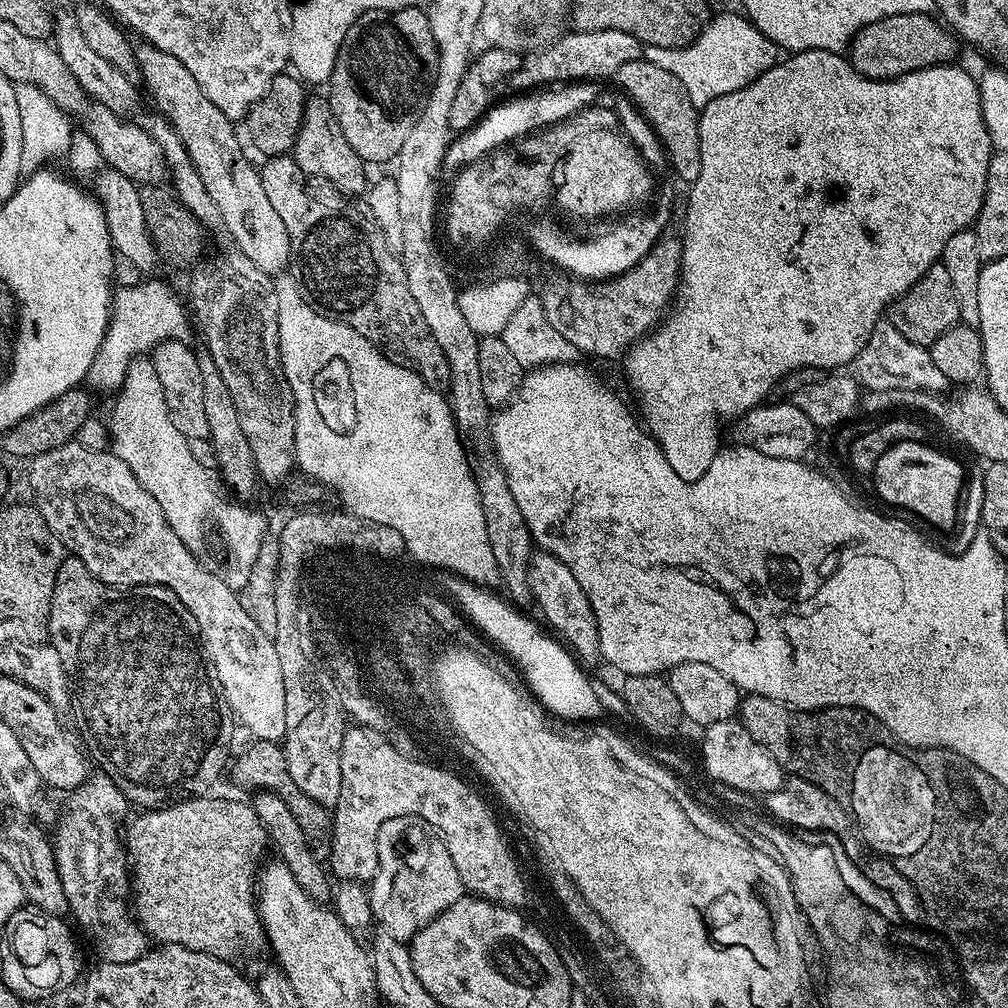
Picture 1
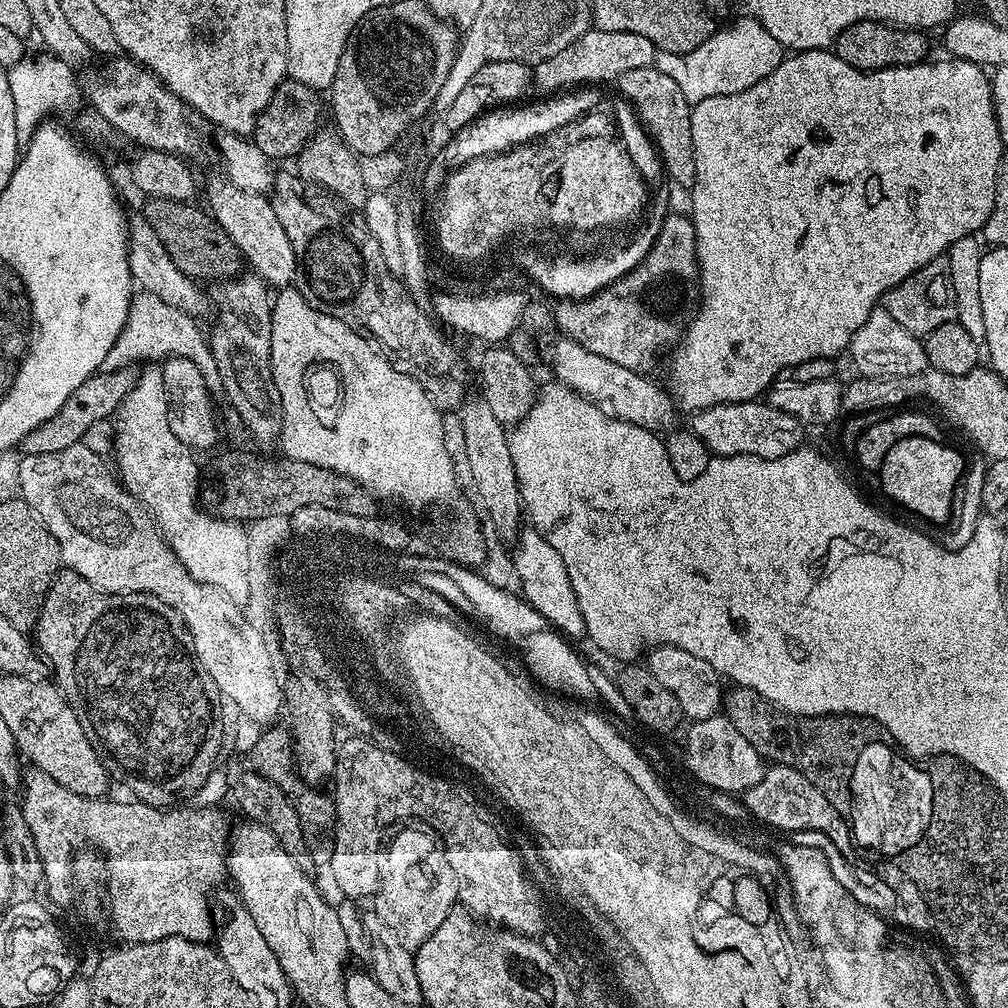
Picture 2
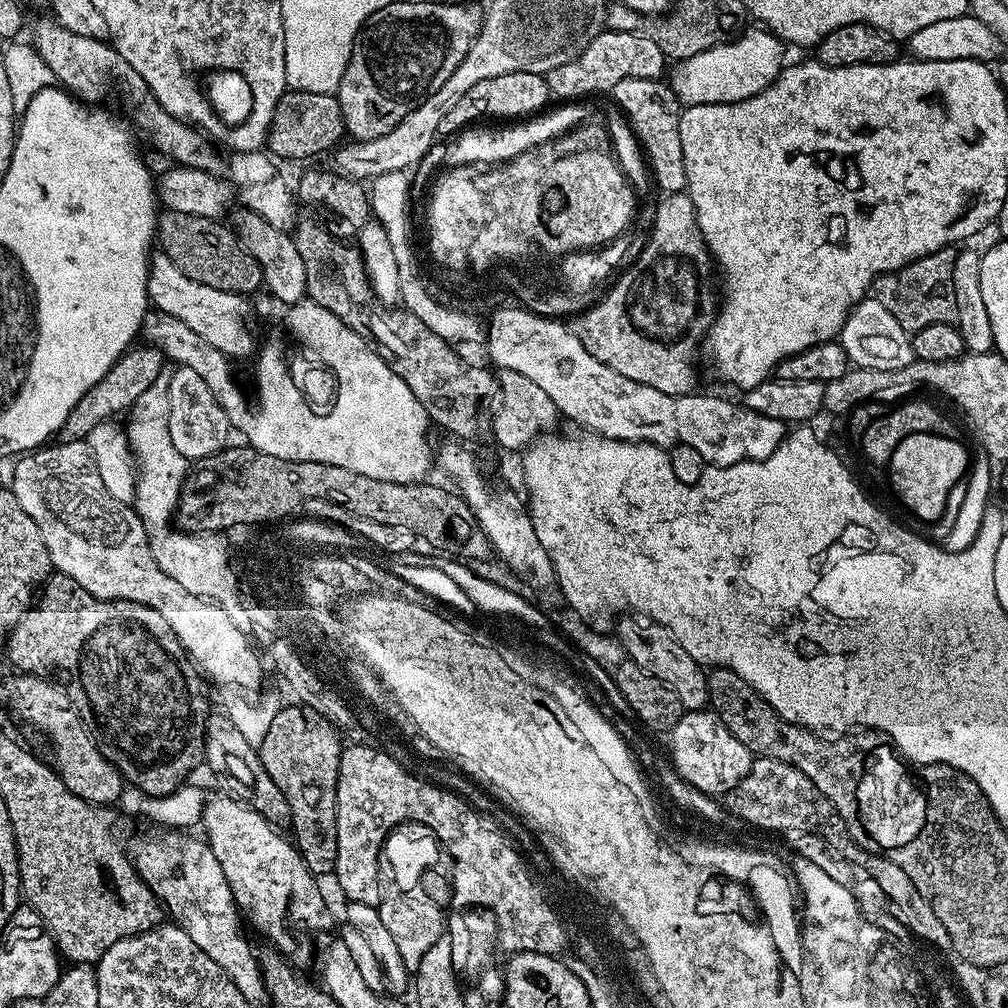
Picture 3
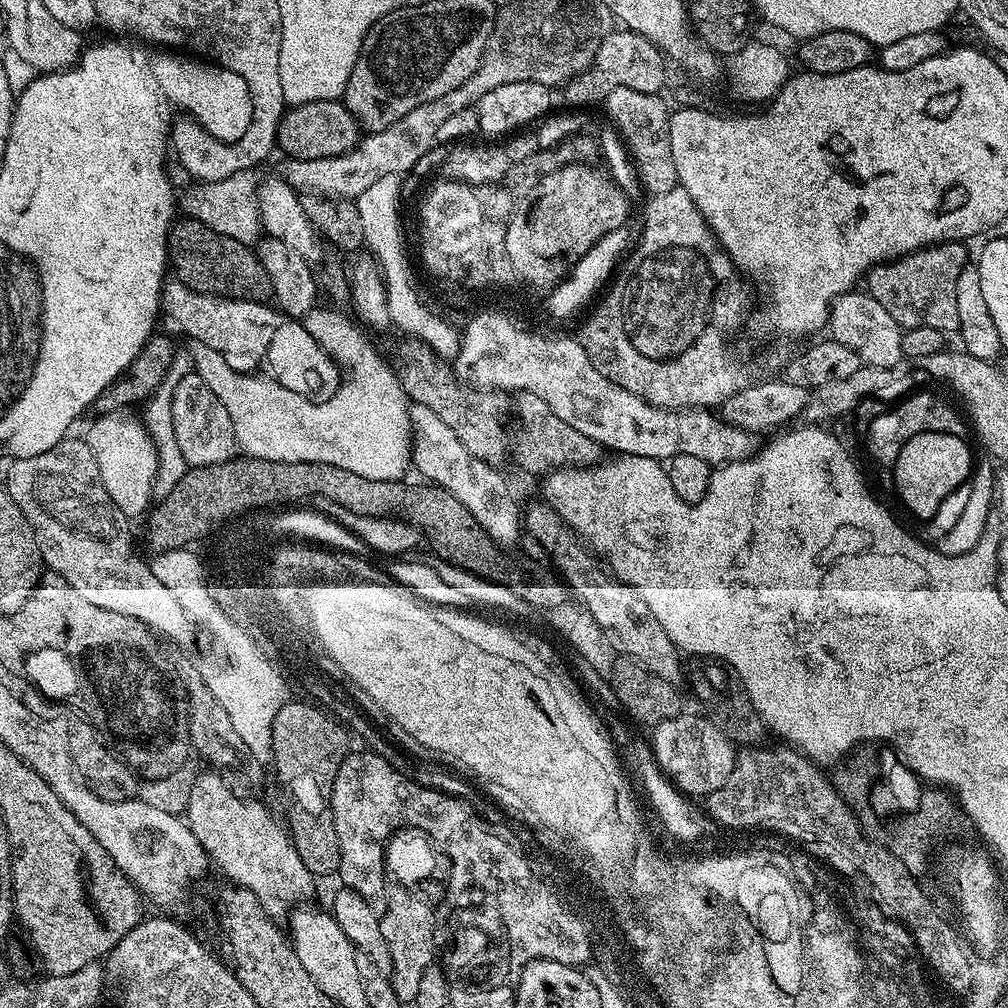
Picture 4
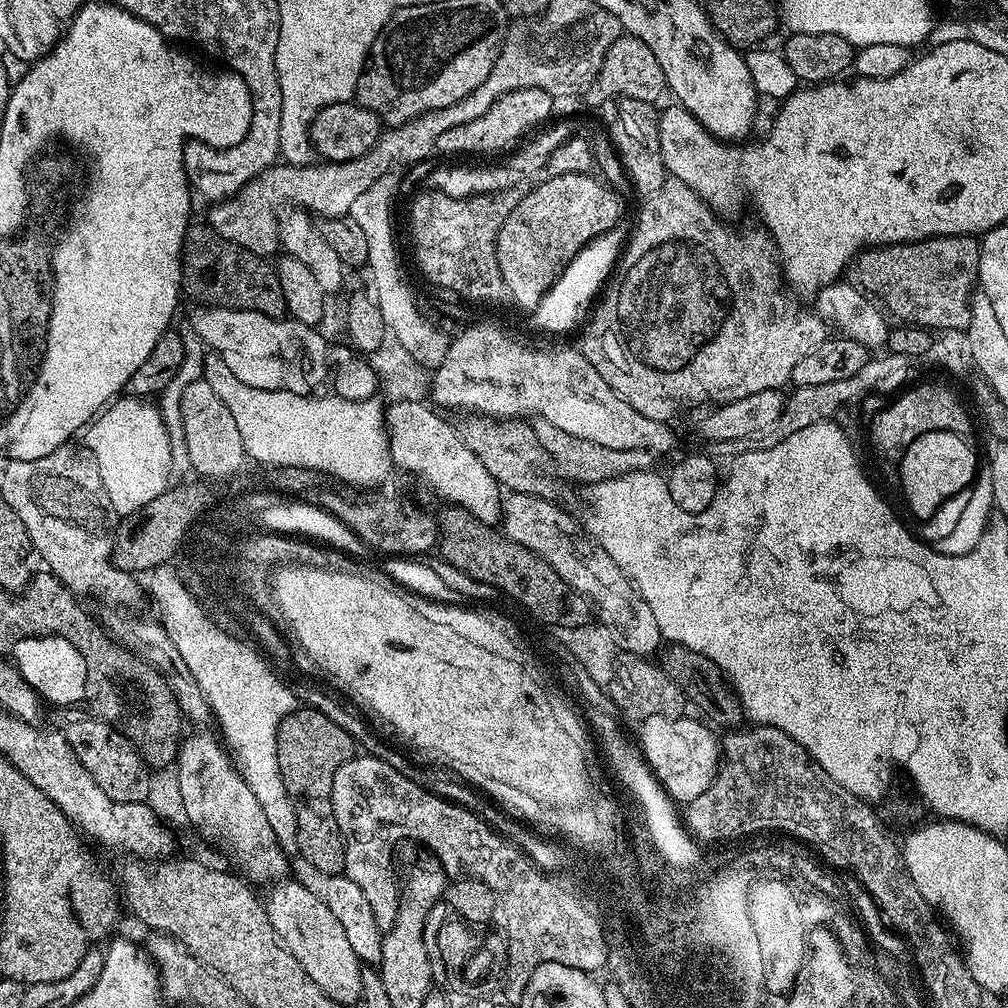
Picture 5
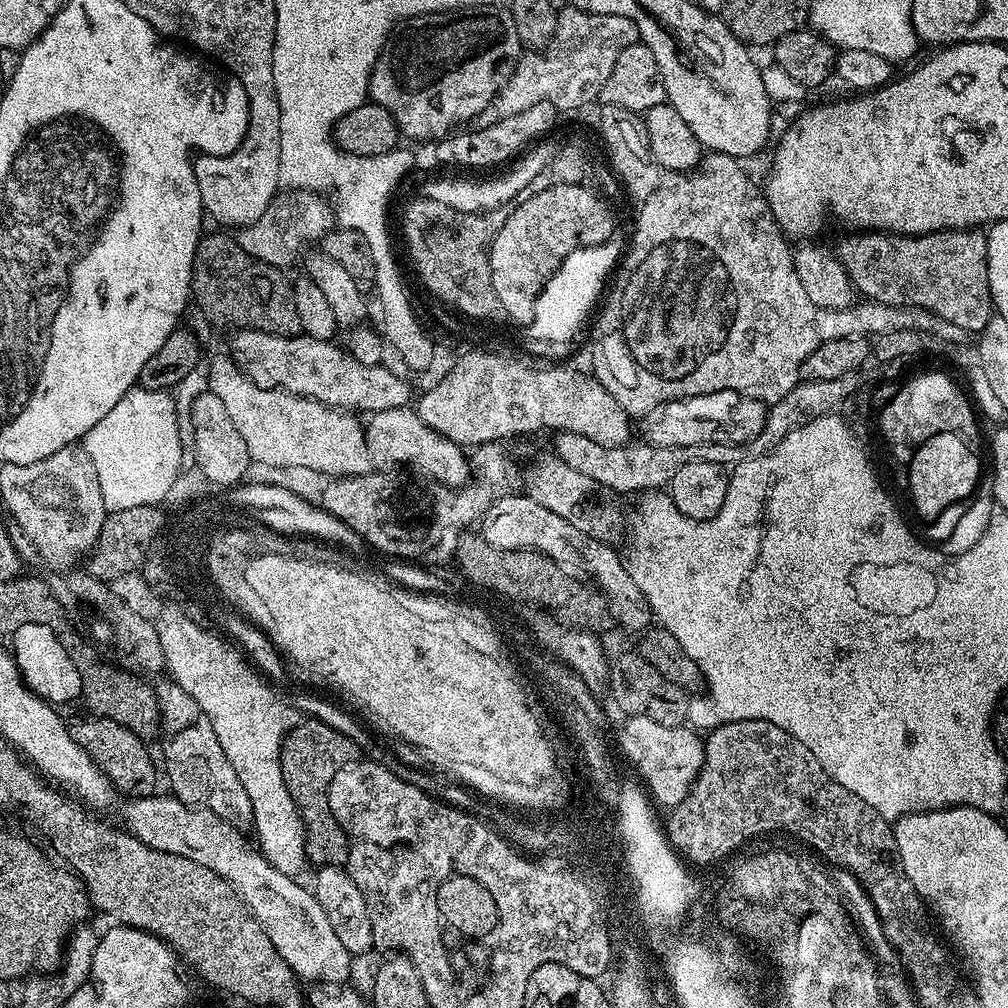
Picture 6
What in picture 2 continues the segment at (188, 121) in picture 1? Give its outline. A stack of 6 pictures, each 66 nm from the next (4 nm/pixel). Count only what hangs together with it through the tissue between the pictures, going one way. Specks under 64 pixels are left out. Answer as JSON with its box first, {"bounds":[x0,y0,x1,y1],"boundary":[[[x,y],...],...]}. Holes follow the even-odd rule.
{"bounds":[208,178,298,290],"boundary":[[[221,178],[208,188],[208,204],[212,219],[220,223],[234,246],[238,246],[247,267],[249,264],[252,267],[249,269],[261,276],[265,284],[279,290],[289,287],[295,281],[298,265],[295,262],[294,246],[290,246],[286,230],[282,230],[282,222],[278,222],[278,214],[274,214],[271,199],[262,194],[243,192],[231,180]]]}

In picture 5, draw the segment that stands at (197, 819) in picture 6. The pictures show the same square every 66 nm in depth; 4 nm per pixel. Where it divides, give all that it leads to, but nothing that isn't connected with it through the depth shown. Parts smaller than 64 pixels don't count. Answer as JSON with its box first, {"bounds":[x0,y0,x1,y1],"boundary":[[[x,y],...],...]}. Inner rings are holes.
{"bounds":[263,878,362,1006],"boundary":[[[285,878],[273,883],[268,898],[263,901],[266,914],[270,918],[270,926],[278,934],[278,938],[298,958],[302,970],[314,978],[317,986],[338,1006],[357,1003],[362,990],[360,970],[362,961],[356,957],[342,925],[334,919],[334,914],[326,906],[323,895],[311,892],[304,884],[293,878]]]}

